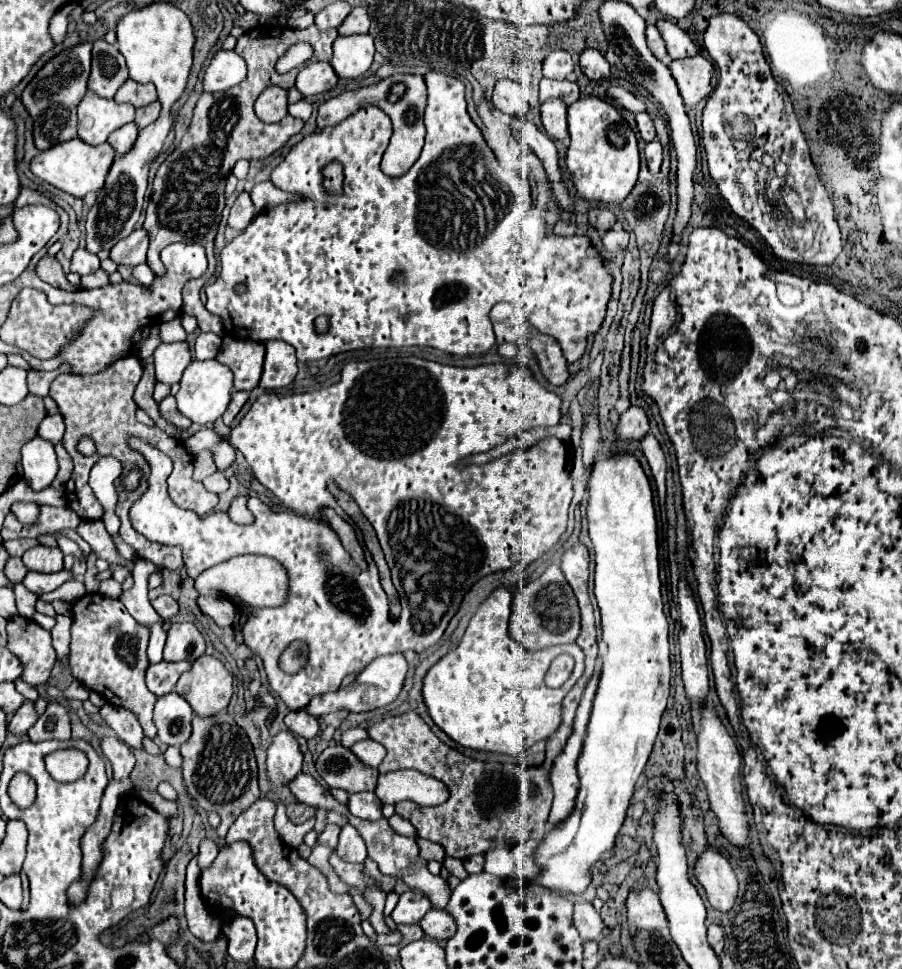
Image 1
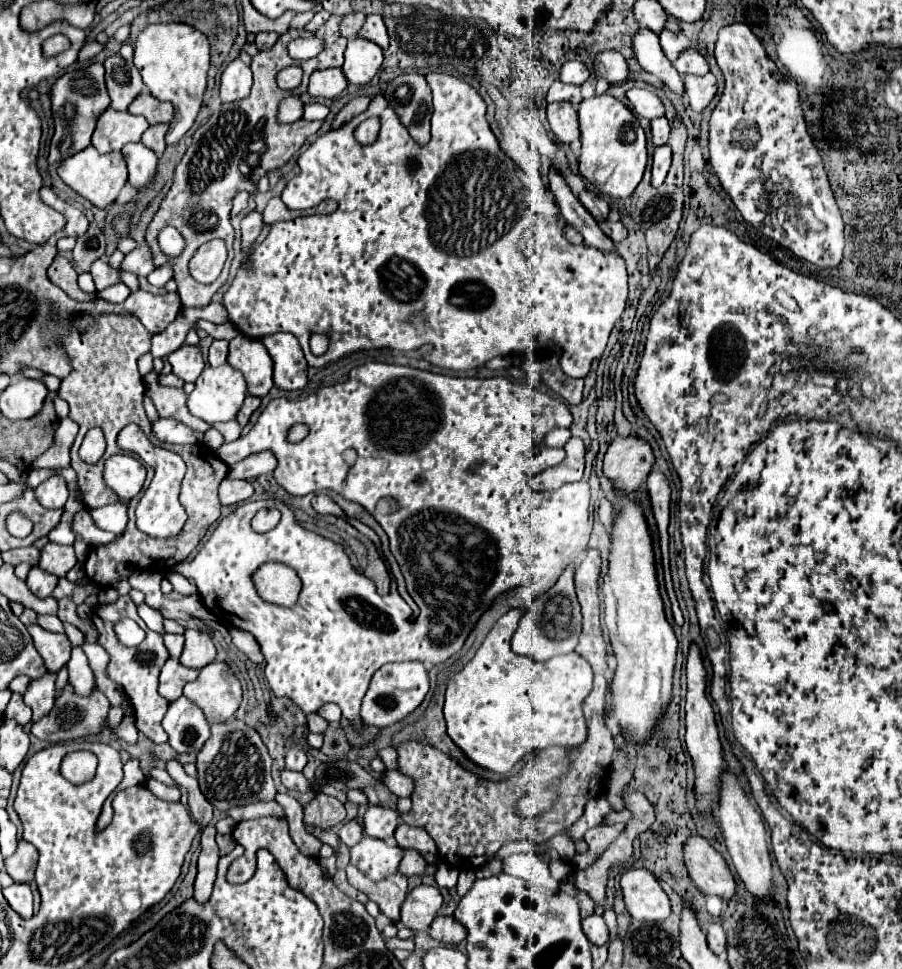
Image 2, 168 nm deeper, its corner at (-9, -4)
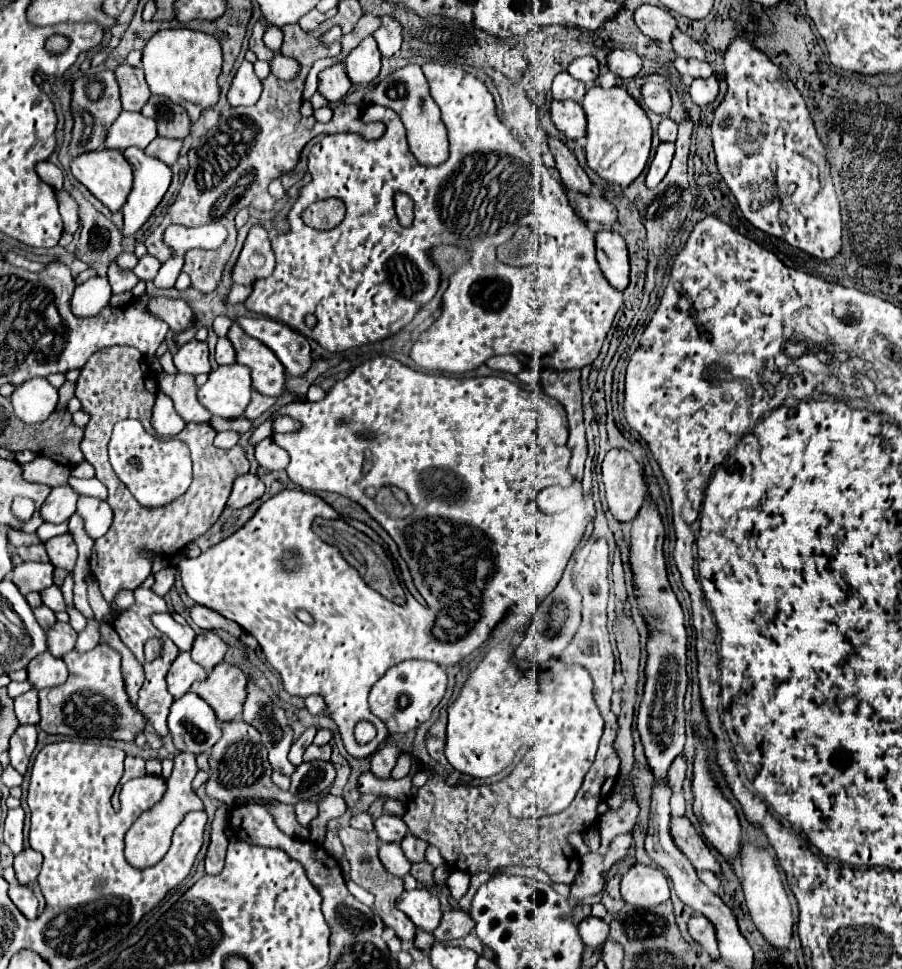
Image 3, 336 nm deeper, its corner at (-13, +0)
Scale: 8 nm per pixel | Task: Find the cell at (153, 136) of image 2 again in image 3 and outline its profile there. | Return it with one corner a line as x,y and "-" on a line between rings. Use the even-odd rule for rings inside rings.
157,136
157,138
145,148
145,152
147,152
149,156
155,156
155,158
163,160
167,166
173,166
175,160
177,160
179,148
181,148
181,140

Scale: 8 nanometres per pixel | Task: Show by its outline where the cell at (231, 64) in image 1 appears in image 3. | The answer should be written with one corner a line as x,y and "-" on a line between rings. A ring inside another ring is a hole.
243,60
227,92
227,100
231,106
251,106
259,100
259,96
261,96
261,80
257,78
253,64

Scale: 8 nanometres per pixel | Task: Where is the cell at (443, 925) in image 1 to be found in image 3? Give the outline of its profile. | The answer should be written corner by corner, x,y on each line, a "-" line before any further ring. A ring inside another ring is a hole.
449,910
443,914
439,928
433,932
435,940
445,942
445,940
457,940
467,936
473,930
473,920
467,912
463,910

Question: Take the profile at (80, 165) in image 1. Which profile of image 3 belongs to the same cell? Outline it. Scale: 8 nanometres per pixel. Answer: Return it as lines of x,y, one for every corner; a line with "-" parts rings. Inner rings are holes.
93,150
93,152
85,152
77,158
73,158
71,162
71,174
97,198
101,200
111,212
117,212
129,192
131,192
131,184
133,184
133,174
131,174
131,166
125,160
121,150

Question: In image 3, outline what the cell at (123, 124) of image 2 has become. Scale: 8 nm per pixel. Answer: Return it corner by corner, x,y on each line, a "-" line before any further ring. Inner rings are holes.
121,112
117,120
107,130
107,140
103,148
125,150
129,146
147,148
147,144
157,136
157,124
139,112

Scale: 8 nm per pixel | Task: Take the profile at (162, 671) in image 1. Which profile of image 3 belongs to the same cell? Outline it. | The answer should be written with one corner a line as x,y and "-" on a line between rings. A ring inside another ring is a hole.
181,652
175,662
171,664
169,668
169,674
167,674
167,690
179,698
183,696
189,686
197,680
205,680
207,678
207,672
205,668
201,668
199,664
195,664
189,656
189,652

